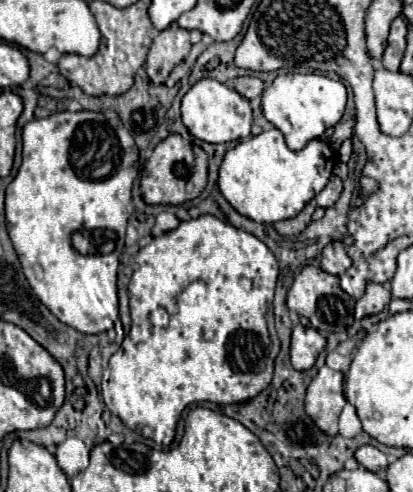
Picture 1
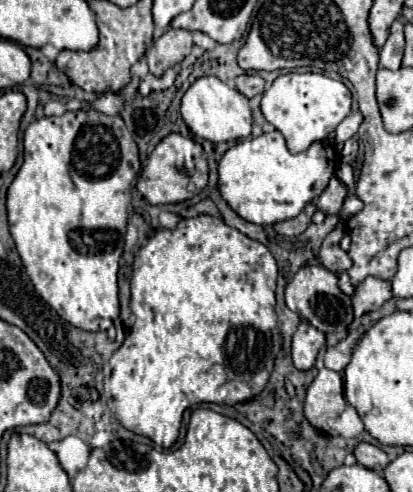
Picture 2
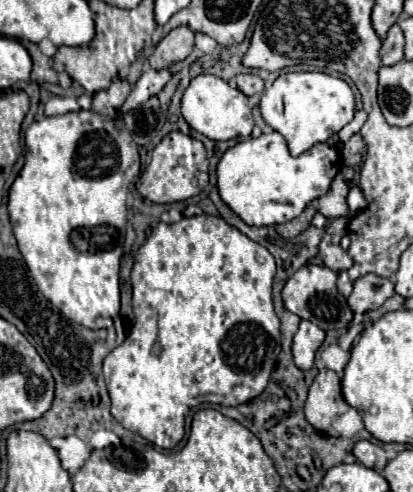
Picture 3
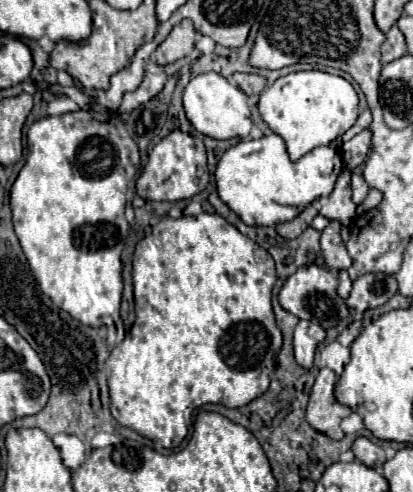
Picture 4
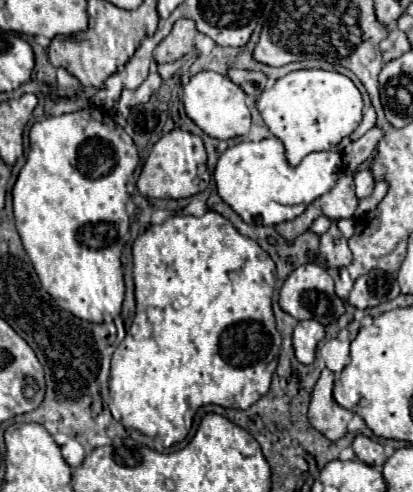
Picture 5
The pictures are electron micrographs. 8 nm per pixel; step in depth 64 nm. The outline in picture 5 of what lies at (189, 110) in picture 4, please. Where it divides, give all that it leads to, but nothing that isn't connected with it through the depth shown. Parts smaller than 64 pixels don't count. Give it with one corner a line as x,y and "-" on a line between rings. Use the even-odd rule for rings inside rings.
198,72
184,86
182,102
188,118
212,138
228,140
234,136
246,136
250,130
250,110
246,106
246,94
238,84
228,80
228,76
222,76
218,72

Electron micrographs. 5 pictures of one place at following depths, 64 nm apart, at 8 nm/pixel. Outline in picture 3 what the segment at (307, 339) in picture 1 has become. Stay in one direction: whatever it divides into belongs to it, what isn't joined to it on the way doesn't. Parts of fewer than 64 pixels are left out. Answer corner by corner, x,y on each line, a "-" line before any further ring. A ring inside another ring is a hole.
302,320
298,332
294,334
292,344
292,356
300,370
310,370
314,366
314,354
324,342
324,330
320,330
316,324

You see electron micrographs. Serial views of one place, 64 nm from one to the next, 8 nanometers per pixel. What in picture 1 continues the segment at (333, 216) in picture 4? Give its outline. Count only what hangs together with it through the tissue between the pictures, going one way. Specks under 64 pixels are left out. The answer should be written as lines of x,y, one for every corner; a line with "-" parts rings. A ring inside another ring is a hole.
330,176
326,188
316,196
316,204
322,208
330,208
336,204
340,192
342,192
342,180
338,176

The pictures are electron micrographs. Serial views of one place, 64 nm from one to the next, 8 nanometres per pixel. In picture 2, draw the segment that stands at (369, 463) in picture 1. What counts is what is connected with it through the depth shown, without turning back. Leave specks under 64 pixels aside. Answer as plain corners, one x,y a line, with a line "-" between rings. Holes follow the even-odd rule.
366,442
356,446
354,456
362,466
366,466
366,468
378,472
378,474
382,474
386,464
388,464
388,456
378,446
372,446
372,444
366,444

